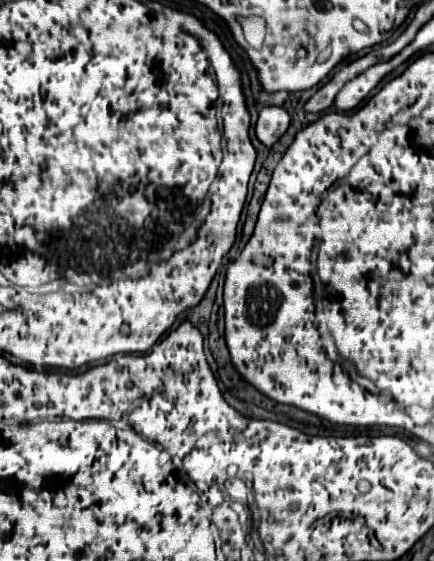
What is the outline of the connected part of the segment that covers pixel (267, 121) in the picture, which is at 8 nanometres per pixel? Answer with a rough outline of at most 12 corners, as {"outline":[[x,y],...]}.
{"outline":[[283,106],[261,108],[257,138],[271,148],[289,128]]}

